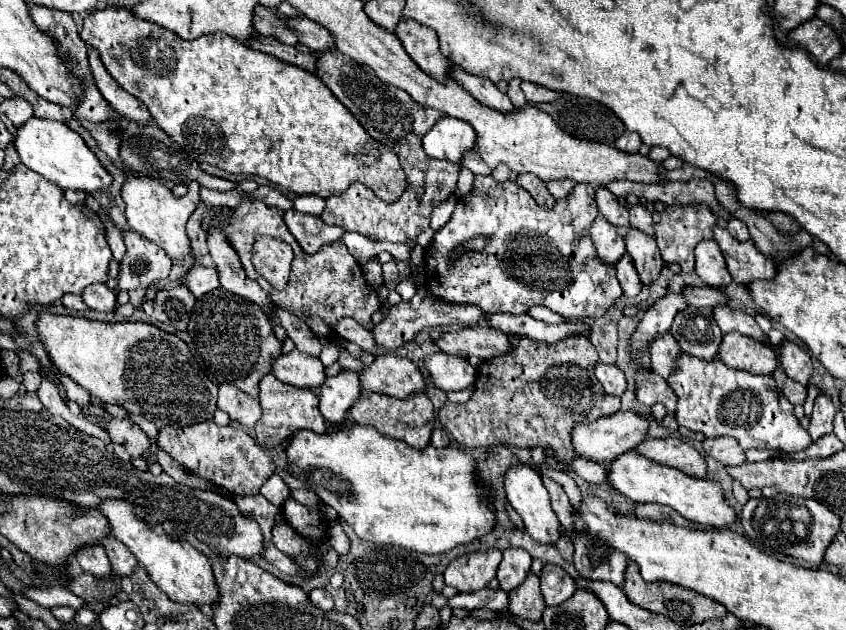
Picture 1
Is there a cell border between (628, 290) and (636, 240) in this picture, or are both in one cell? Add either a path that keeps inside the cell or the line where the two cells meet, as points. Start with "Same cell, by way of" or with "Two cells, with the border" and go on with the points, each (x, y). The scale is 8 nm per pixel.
Two cells, with the border (626, 253), (628, 253), (628, 255), (631, 255), (632, 263), (635, 265), (637, 274), (639, 275), (639, 278), (641, 279), (641, 282), (644, 286)

